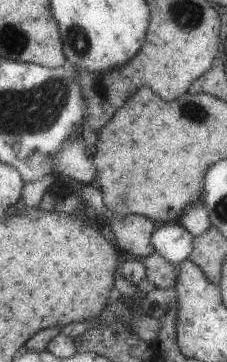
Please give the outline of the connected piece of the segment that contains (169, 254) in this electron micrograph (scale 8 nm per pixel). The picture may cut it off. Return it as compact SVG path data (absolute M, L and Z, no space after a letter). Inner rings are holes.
M174 221L161 224L157 230L154 230L150 242L154 245L154 252L157 252L167 262L178 265L188 258L193 237L177 221Z

